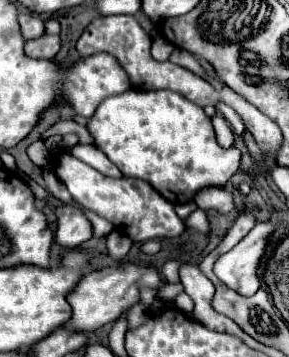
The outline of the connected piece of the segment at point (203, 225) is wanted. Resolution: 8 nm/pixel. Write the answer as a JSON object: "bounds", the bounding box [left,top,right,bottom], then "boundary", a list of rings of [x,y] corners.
{"bounds":[186,210,212,234],"boundary":[[[194,210],[188,218],[186,218],[186,226],[192,228],[192,230],[198,230],[202,234],[210,234],[212,226],[210,226],[210,220],[206,218],[206,212],[204,210]]]}

